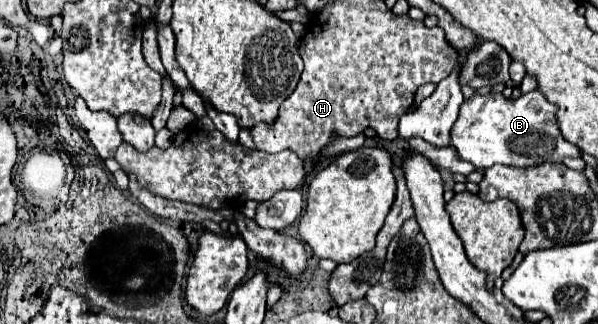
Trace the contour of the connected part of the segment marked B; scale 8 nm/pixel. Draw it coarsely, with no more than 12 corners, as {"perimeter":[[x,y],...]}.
{"perimeter":[[474,95],[452,127],[476,169],[582,157],[556,105]]}

